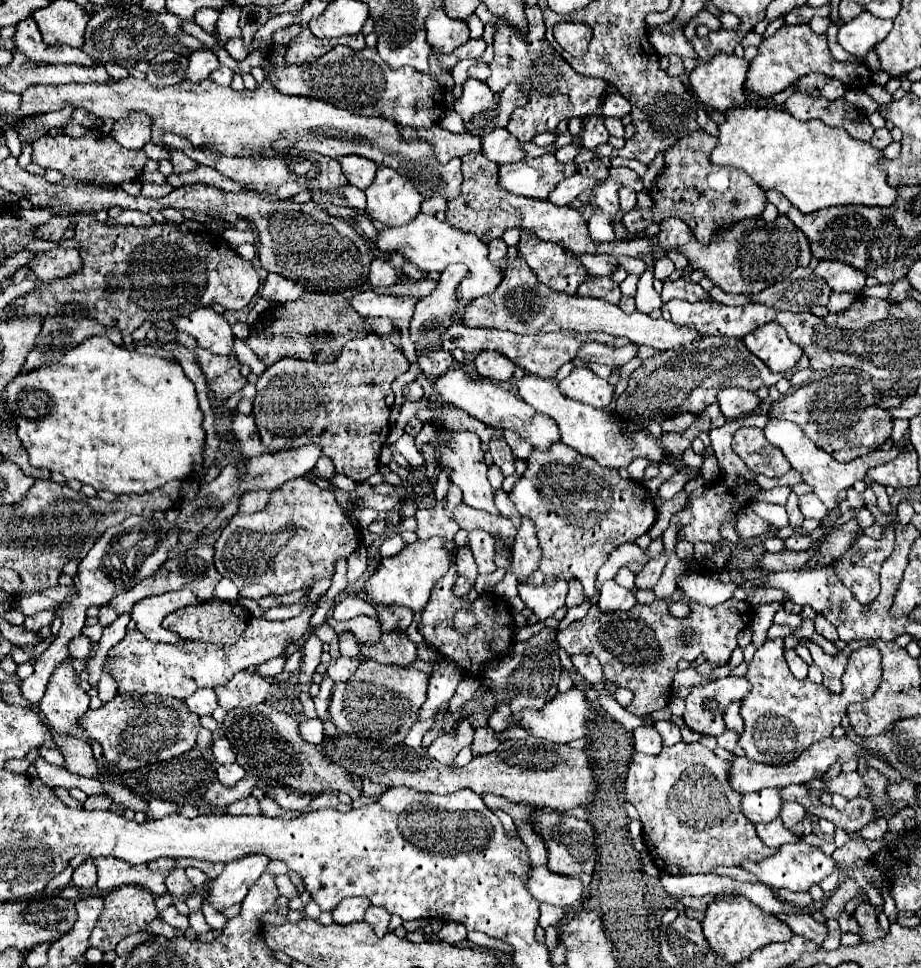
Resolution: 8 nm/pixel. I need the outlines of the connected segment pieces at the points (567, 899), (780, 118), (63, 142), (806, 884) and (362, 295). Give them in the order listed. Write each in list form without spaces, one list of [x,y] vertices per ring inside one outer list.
[[[534,867],[530,877],[526,879],[526,887],[540,903],[544,901],[556,907],[568,907],[576,903],[584,893],[584,885],[580,883],[580,879],[556,875],[548,871],[548,867]]]
[[[736,107],[726,113],[726,121],[720,125],[718,139],[720,143],[710,155],[710,161],[714,165],[736,167],[746,171],[756,183],[762,185],[762,189],[780,191],[794,207],[804,213],[814,213],[832,205],[890,207],[896,201],[896,189],[888,185],[888,175],[878,165],[878,161],[882,159],[882,151],[874,149],[870,143],[850,137],[844,129],[824,125],[820,119],[810,119],[802,123],[782,109]]]
[[[44,135],[38,141],[32,143],[32,163],[40,165],[42,169],[56,169],[64,177],[76,177],[84,179],[94,185],[120,185],[124,181],[136,179],[144,165],[148,163],[148,157],[142,149],[126,149],[112,135],[84,135],[84,137],[70,137],[70,135]]]
[[[798,839],[796,843],[784,843],[776,855],[770,855],[760,863],[742,863],[742,869],[756,875],[760,883],[768,885],[770,889],[788,889],[788,891],[810,891],[812,885],[818,885],[836,867],[838,865],[830,855],[822,853],[820,847],[808,845],[804,839]]]
[[[360,291],[356,299],[352,299],[352,307],[362,317],[388,317],[398,327],[408,327],[414,315],[414,305],[416,297],[392,297],[374,291]]]

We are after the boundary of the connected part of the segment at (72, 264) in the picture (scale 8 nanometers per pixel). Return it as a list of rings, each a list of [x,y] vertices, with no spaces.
[[[52,249],[46,253],[38,253],[34,261],[30,261],[30,267],[36,277],[40,277],[46,283],[52,283],[56,279],[64,279],[70,273],[80,271],[82,257],[78,249]]]

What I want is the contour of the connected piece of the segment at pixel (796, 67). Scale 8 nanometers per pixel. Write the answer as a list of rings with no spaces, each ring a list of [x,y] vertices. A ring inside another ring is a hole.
[[[806,23],[804,25],[784,25],[774,35],[766,37],[758,45],[758,55],[750,61],[750,71],[744,87],[752,93],[758,93],[762,97],[772,97],[786,87],[794,85],[800,77],[808,73],[822,73],[832,79],[840,79],[844,85],[854,89],[864,89],[870,85],[870,69],[864,67],[860,61],[846,61],[840,63],[832,57],[826,35],[816,35]],[[858,81],[858,83],[852,83]]]

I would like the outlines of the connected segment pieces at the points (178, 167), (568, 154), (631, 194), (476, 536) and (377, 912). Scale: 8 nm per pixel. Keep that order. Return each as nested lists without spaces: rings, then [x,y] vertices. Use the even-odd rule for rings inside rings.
[[[172,151],[172,165],[174,171],[192,171],[198,167],[198,163],[194,163],[190,157],[186,157],[182,151]]]
[[[570,143],[566,147],[560,147],[558,153],[556,153],[556,159],[562,161],[562,163],[568,163],[568,161],[574,161],[574,157],[580,153],[580,145],[576,143]]]
[[[620,189],[620,209],[622,213],[628,213],[630,209],[636,207],[636,191],[634,189]]]
[[[470,531],[470,549],[474,553],[476,565],[478,565],[478,573],[480,575],[488,575],[496,571],[494,565],[494,539],[486,533],[486,531]]]
[[[368,907],[366,909],[366,921],[370,923],[370,927],[374,929],[374,933],[378,937],[384,937],[388,933],[388,921],[390,921],[388,911],[384,911],[380,907]]]

